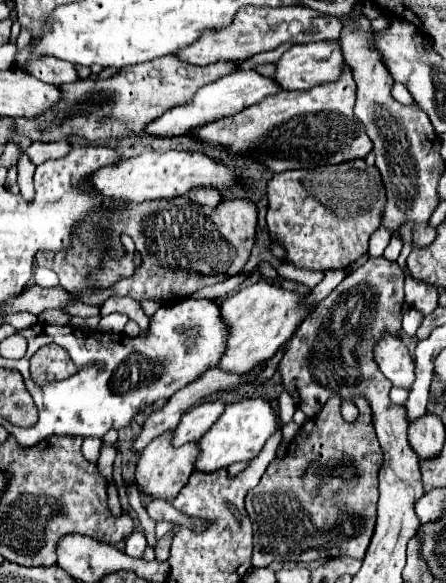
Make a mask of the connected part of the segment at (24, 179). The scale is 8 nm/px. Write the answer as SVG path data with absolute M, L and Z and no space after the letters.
M20 147L20 161L18 161L18 185L20 185L20 191L22 191L22 197L26 199L32 199L32 177L34 177L34 169L36 165L32 165L28 159L26 159L26 151Z

